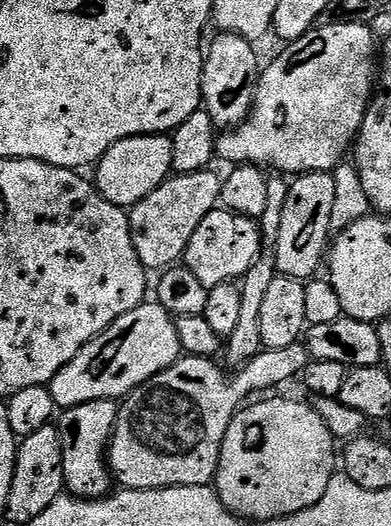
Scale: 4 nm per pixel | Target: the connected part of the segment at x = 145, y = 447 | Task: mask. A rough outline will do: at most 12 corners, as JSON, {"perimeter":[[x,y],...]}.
{"perimeter":[[301,342],[225,376],[185,354],[124,397],[125,490],[204,488],[242,405],[296,381]]}

